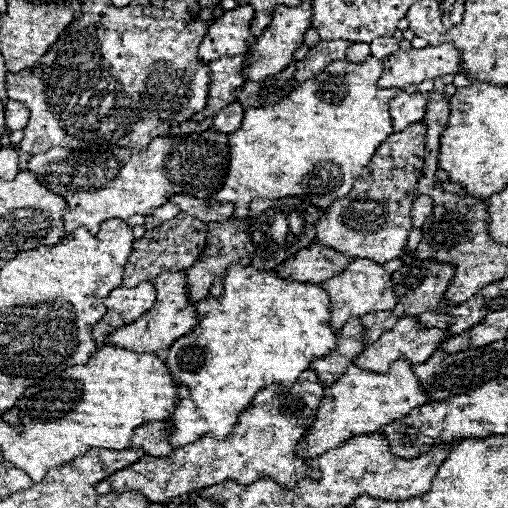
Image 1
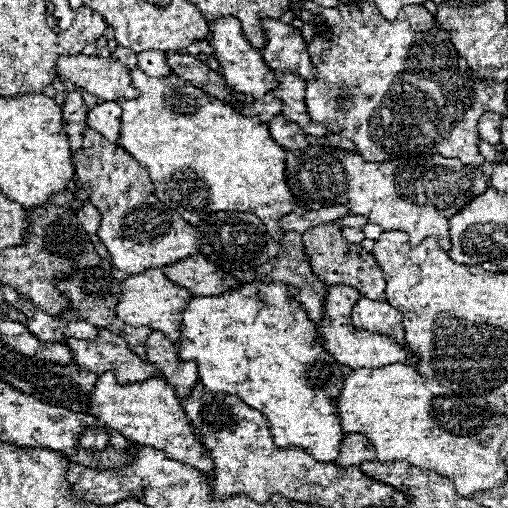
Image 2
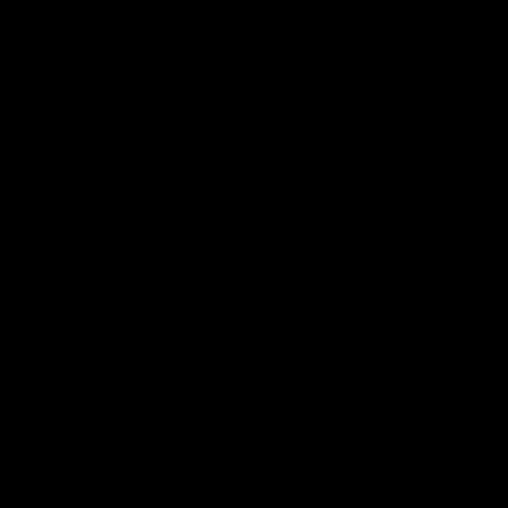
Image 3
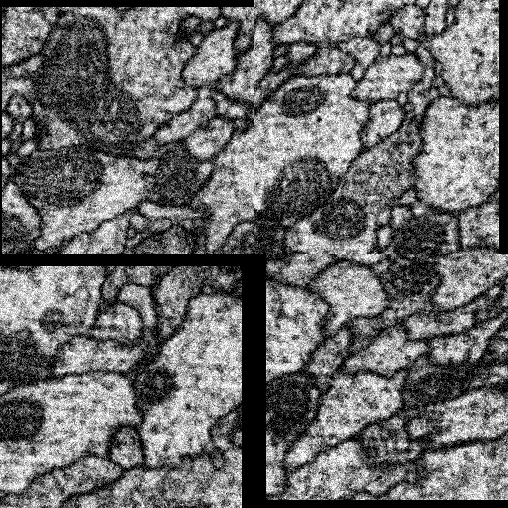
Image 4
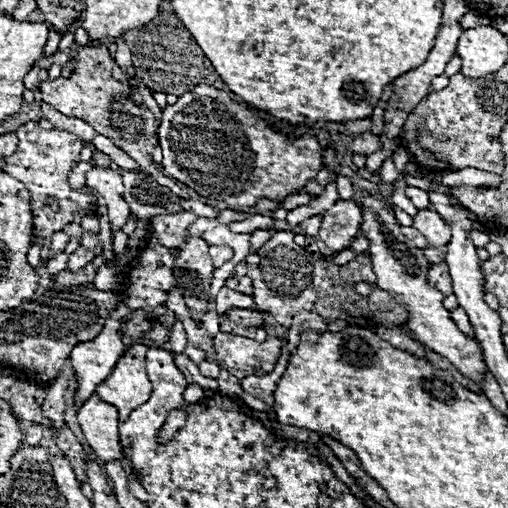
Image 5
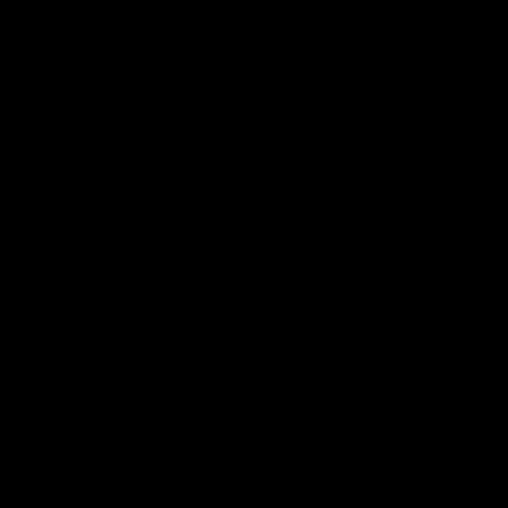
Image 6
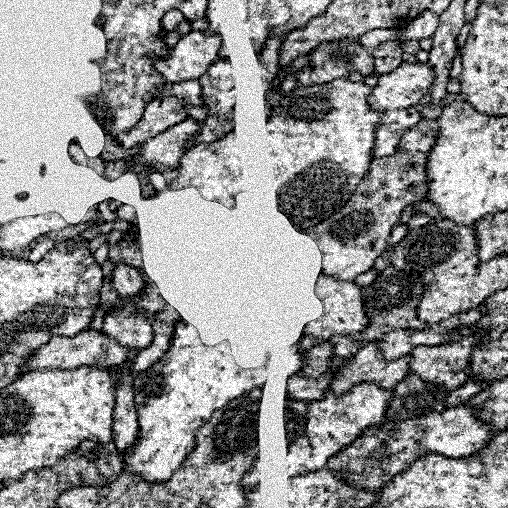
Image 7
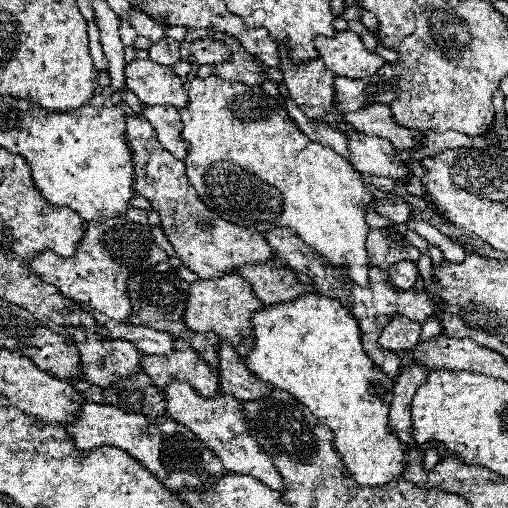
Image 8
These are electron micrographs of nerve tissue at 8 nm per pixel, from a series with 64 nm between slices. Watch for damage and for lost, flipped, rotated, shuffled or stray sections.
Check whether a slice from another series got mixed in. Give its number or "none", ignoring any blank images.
5

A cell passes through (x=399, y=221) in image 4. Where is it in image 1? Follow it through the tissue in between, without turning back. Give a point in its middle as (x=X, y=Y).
(x=423, y=206)

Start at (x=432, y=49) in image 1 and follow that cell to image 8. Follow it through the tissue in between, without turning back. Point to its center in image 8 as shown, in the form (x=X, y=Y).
(x=155, y=84)

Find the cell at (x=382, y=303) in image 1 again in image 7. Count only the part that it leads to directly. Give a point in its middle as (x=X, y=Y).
(x=331, y=308)

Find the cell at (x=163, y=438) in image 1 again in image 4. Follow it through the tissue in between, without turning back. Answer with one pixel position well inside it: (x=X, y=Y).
(x=126, y=448)

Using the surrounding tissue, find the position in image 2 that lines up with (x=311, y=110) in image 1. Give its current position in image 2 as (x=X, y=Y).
(x=197, y=118)

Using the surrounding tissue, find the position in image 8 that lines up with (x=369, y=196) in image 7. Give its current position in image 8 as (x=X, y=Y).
(x=181, y=190)

